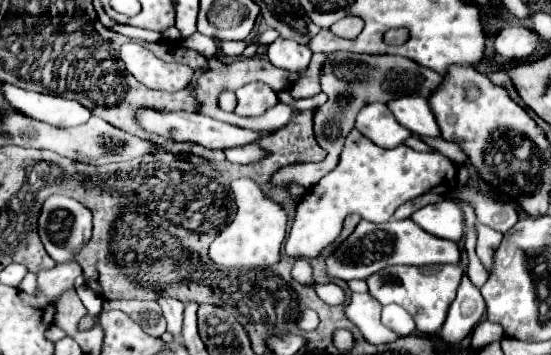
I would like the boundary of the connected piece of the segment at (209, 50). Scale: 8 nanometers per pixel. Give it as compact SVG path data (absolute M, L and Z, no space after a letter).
M200 32L192 34L190 38L186 38L186 40L184 40L184 46L190 48L190 50L196 50L196 52L200 52L200 54L204 54L206 58L216 58L216 54L218 54L218 44L216 44L216 40L208 38L208 36L202 36Z

